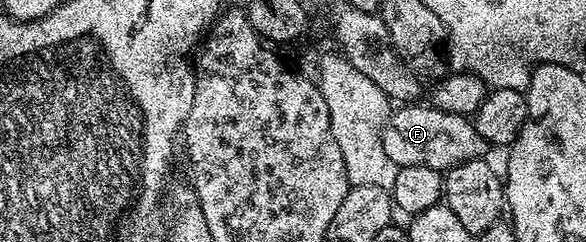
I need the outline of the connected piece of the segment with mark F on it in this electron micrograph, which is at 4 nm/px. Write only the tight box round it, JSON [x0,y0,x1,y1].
[380,104,486,172]

